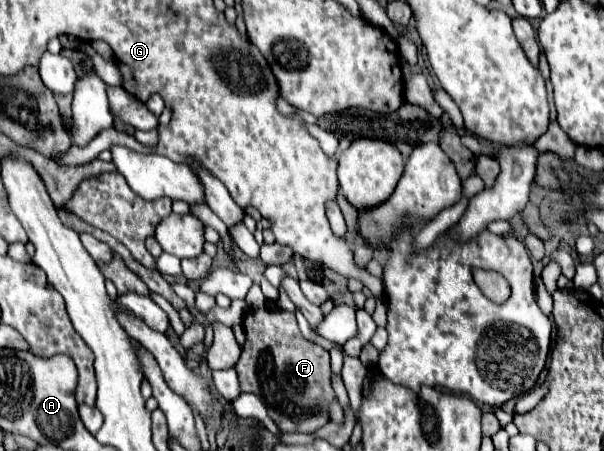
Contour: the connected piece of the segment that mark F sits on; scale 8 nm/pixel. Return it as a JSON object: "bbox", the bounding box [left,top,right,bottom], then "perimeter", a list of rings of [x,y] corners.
{"bbox":[235,309,335,433],"perimeter":[[[249,309],[243,319],[243,327],[247,341],[243,345],[243,355],[235,365],[241,391],[255,393],[265,403],[267,415],[275,421],[281,433],[315,433],[329,421],[327,405],[335,397],[329,381],[329,351],[319,347],[317,343],[307,341],[297,327],[295,313],[287,313],[283,309]]]}

